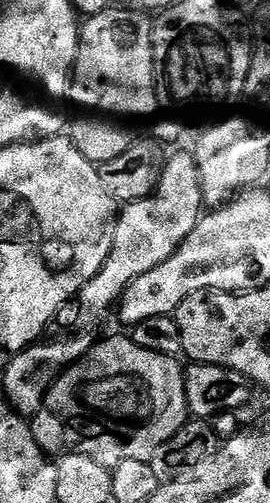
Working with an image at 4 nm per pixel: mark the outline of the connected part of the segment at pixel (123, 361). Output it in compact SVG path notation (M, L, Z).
M131 336L112 337L93 344L85 357L61 372L44 396L42 407L31 422L32 434L41 449L49 455L77 453L86 455L113 470L126 459L151 462L153 455L190 420L184 383L185 366L175 357L142 351Z

